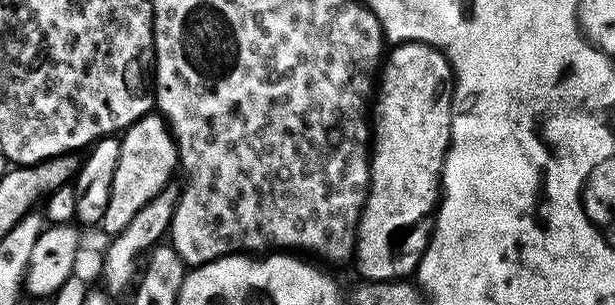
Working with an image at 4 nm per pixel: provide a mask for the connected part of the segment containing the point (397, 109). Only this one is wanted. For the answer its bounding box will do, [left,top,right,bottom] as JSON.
[353,40,453,283]

